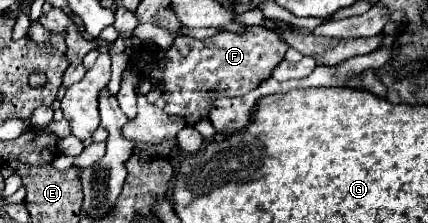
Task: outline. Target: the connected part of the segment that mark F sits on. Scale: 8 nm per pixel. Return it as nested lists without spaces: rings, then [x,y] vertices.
[[[248,27],[248,31],[242,35],[222,31],[202,41],[192,37],[176,37],[174,45],[166,51],[164,65],[158,63],[158,47],[138,47],[134,55],[138,57],[136,67],[140,75],[150,75],[154,83],[164,83],[164,111],[182,115],[188,119],[188,125],[194,125],[198,119],[208,117],[208,107],[216,97],[238,97],[266,81],[274,67],[284,59],[286,49],[288,45],[280,39],[280,35],[276,35],[276,31],[268,31],[264,27]]]

